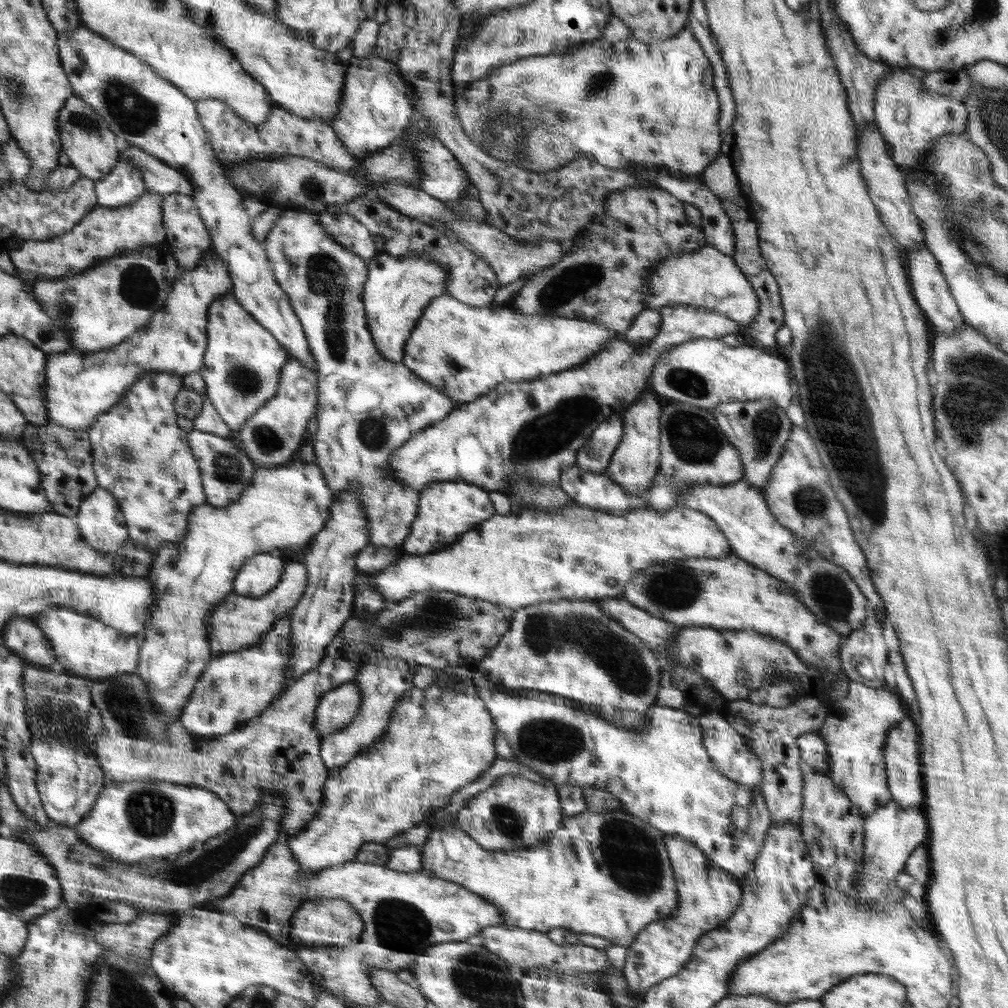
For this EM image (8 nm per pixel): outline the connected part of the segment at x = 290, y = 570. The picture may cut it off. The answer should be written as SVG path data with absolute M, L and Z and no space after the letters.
M291 561L285 563L284 574L281 582L274 587L268 595L261 597L247 597L236 593L231 593L217 608L213 610L209 618L208 644L210 644L210 656L218 658L227 653L238 653L239 651L250 649L258 644L258 641L271 630L277 620L289 612L291 608L297 606L301 596L305 594L308 583L307 566L304 563Z

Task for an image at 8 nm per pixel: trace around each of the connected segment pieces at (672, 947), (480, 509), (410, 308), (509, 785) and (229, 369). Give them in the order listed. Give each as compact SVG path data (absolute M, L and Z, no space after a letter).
M679 836L664 837L671 869L678 891L678 906L670 920L646 924L627 946L623 968L626 984L634 992L644 993L662 980L680 972L691 960L696 941L708 931L730 919L742 900L742 889L736 879L714 864L699 848Z
M464 481L430 484L422 491L422 512L417 512L418 520L413 522L414 532L409 532L410 540L405 540L402 550L411 555L425 555L456 543L465 532L478 528L496 514L488 494L486 489Z
M379 253L370 260L364 304L374 344L383 358L403 363L405 347L413 328L435 298L448 295L448 288L445 287L448 279L449 272L425 254L408 254L398 258Z
M506 774L506 776L497 779L490 788L479 792L462 804L458 811L456 826L469 833L478 844L490 851L520 850L538 846L545 842L546 836L561 827L564 819L557 791L551 781L546 780L543 784L538 784L522 778L522 776Z
M233 296L221 298L210 304L207 313L207 347L205 350L204 364L199 373L205 380L208 390L207 397L218 411L218 414L226 421L226 424L236 433L252 418L258 410L265 406L280 386L281 372L288 362L290 354L281 343L258 320L242 308L242 305Z

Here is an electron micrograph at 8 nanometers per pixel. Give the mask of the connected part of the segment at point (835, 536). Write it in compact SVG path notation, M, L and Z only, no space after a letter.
M792 424L788 444L774 464L763 496L775 519L796 536L808 540L821 557L841 566L867 598L871 614L882 619L885 605L876 592L862 549L854 540L845 506L836 498L819 452L804 426Z

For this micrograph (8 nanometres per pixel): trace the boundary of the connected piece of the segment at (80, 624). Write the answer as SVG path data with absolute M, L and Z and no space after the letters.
M66 607L49 608L32 619L42 628L53 644L56 663L50 669L54 673L68 673L88 679L110 679L124 673L132 673L140 662L140 646L136 637L120 632L94 617Z

